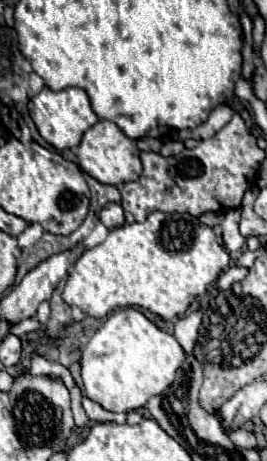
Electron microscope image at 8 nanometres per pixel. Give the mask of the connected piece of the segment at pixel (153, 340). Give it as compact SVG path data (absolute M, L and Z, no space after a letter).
M135 308L117 310L91 336L81 354L85 396L109 412L139 410L151 396L165 392L173 384L183 360L183 348L171 334L159 330Z

